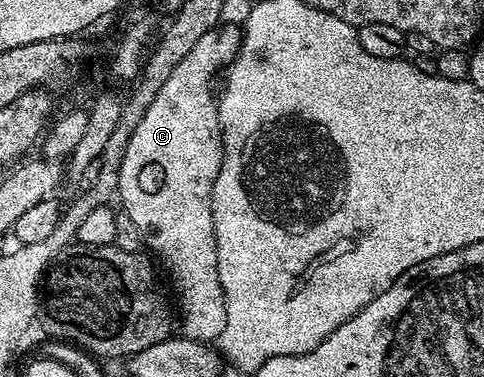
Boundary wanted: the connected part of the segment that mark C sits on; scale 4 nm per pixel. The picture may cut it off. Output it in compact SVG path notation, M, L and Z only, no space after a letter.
M220 24L214 30L204 32L204 36L196 40L192 52L188 52L188 56L172 68L168 81L161 86L160 92L156 92L156 100L152 100L148 112L144 112L144 120L140 120L134 129L132 140L128 142L128 152L124 152L117 196L121 209L126 210L128 216L132 216L132 224L140 228L145 249L166 265L174 281L174 290L182 305L181 337L207 344L221 338L226 327L224 292L220 288L220 272L216 264L216 236L210 203L212 188L222 167L222 129L218 119L214 77L218 70L225 71L237 57L244 35L241 25L226 25Z

